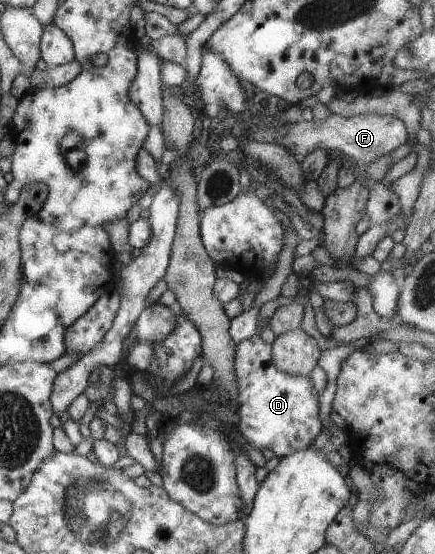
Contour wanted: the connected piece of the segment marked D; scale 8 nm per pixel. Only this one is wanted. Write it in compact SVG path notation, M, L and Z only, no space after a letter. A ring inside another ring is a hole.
M256 334L236 345L233 371L237 379L239 401L235 429L257 452L268 449L280 458L297 449L305 449L321 431L318 397L311 389L308 375L279 371L271 360L271 349Z

